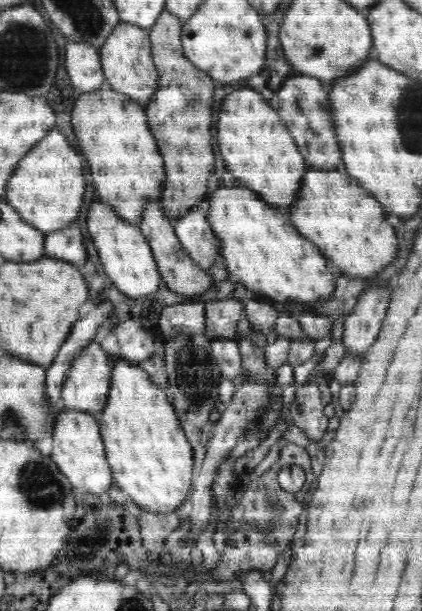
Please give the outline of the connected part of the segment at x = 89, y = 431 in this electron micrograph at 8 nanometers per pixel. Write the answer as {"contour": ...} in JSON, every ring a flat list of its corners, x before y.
{"contour":[[64,409,57,417,52,438,51,459,77,491,95,493,95,495,108,491,114,483,113,472,105,457,102,433,96,415,80,410]]}

